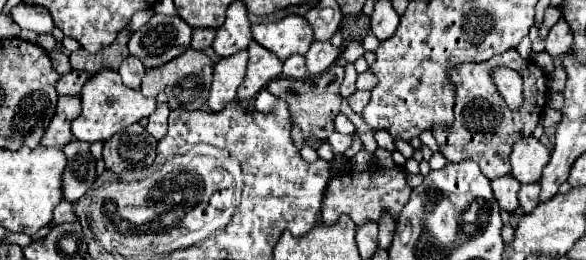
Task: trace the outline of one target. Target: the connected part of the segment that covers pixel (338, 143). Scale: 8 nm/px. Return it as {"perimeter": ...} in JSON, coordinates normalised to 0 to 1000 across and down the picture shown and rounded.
{"perimeter":[[[570,508],[570,515],[560,523],[560,546],[567,554],[573,592],[587,592],[601,562],[601,523],[587,523],[580,508]]]}

